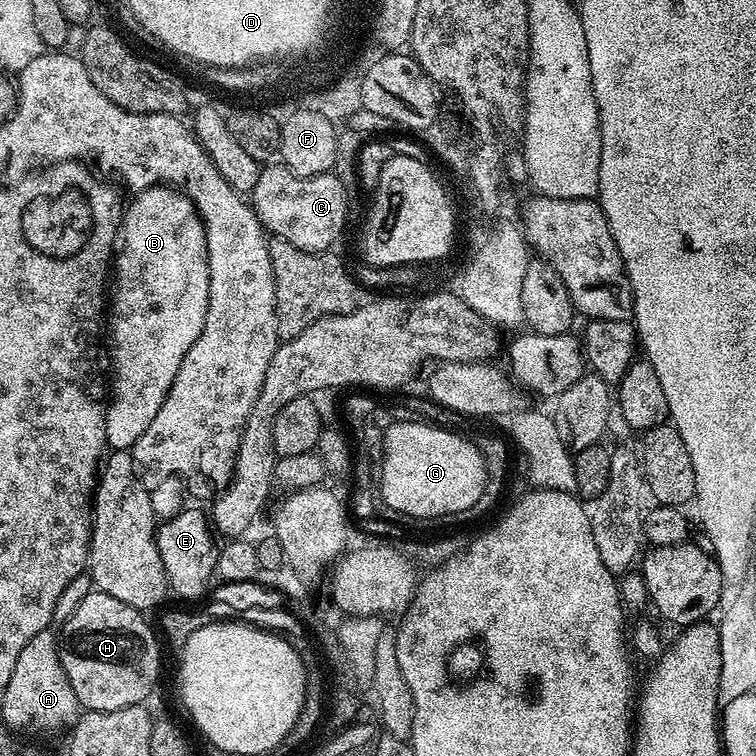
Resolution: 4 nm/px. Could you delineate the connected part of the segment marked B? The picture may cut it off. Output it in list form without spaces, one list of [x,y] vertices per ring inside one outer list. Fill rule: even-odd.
[[[157,186],[147,188],[145,192],[135,193],[132,205],[127,205],[120,221],[118,233],[118,251],[114,256],[114,280],[116,285],[110,288],[110,324],[112,320],[112,348],[110,344],[110,399],[106,404],[106,438],[108,448],[112,450],[131,450],[138,438],[146,434],[146,426],[154,422],[158,410],[162,410],[162,402],[166,402],[166,394],[182,366],[182,358],[194,346],[194,342],[202,334],[202,326],[206,322],[206,310],[208,309],[208,295],[210,294],[210,270],[208,269],[208,247],[206,246],[206,234],[204,233],[204,221],[200,213],[192,205],[192,199],[183,191],[172,186]]]

